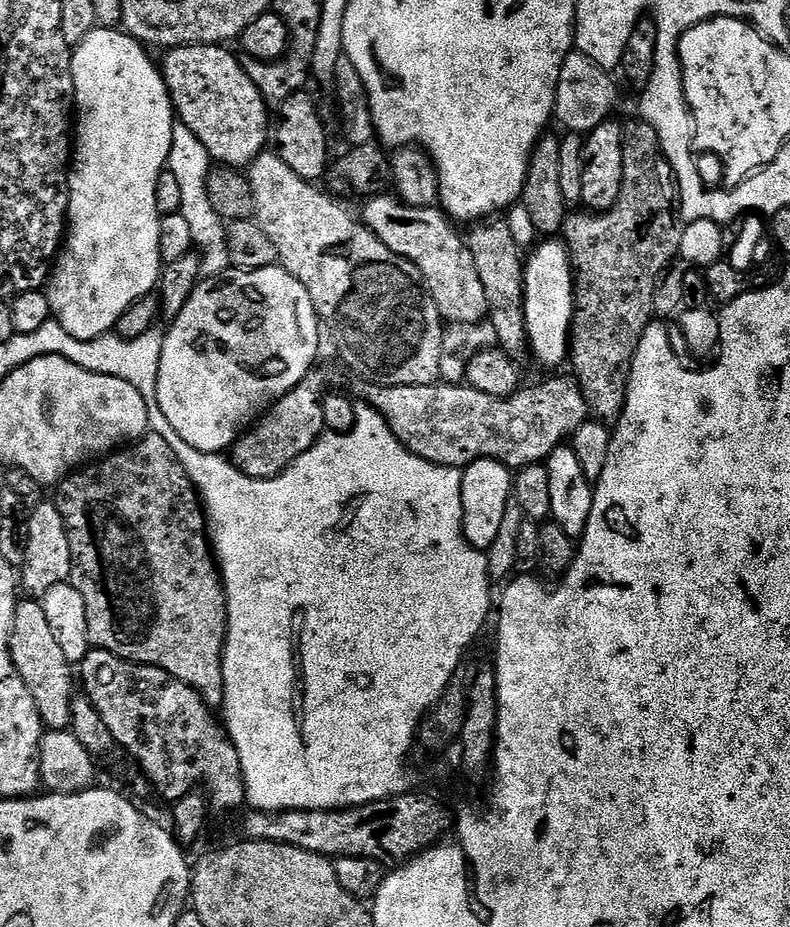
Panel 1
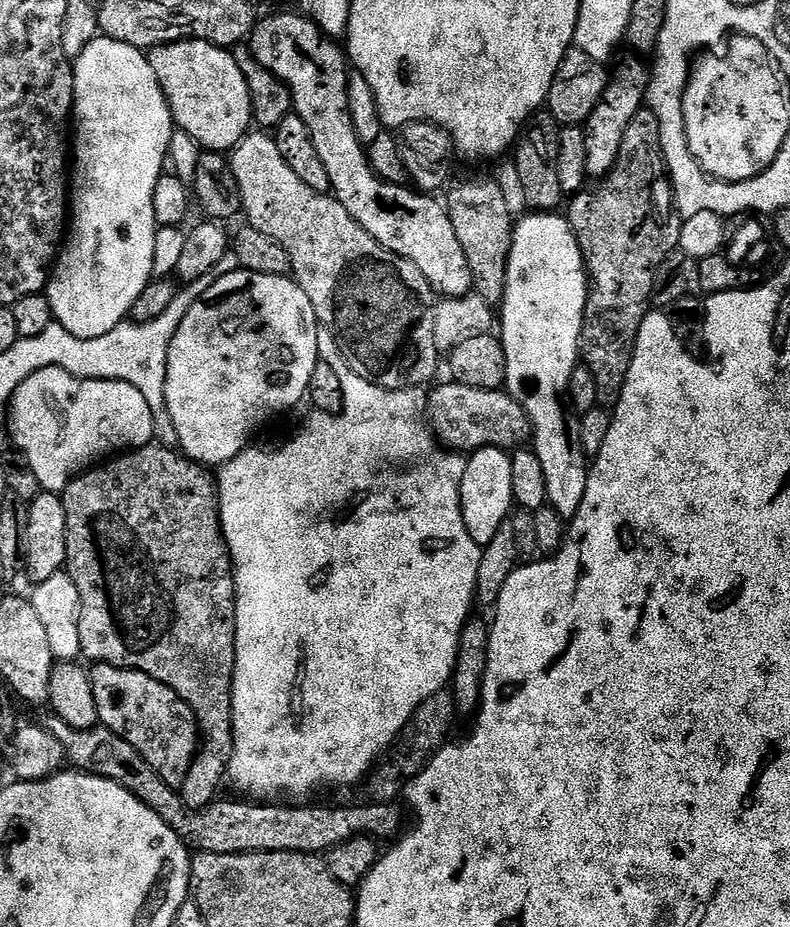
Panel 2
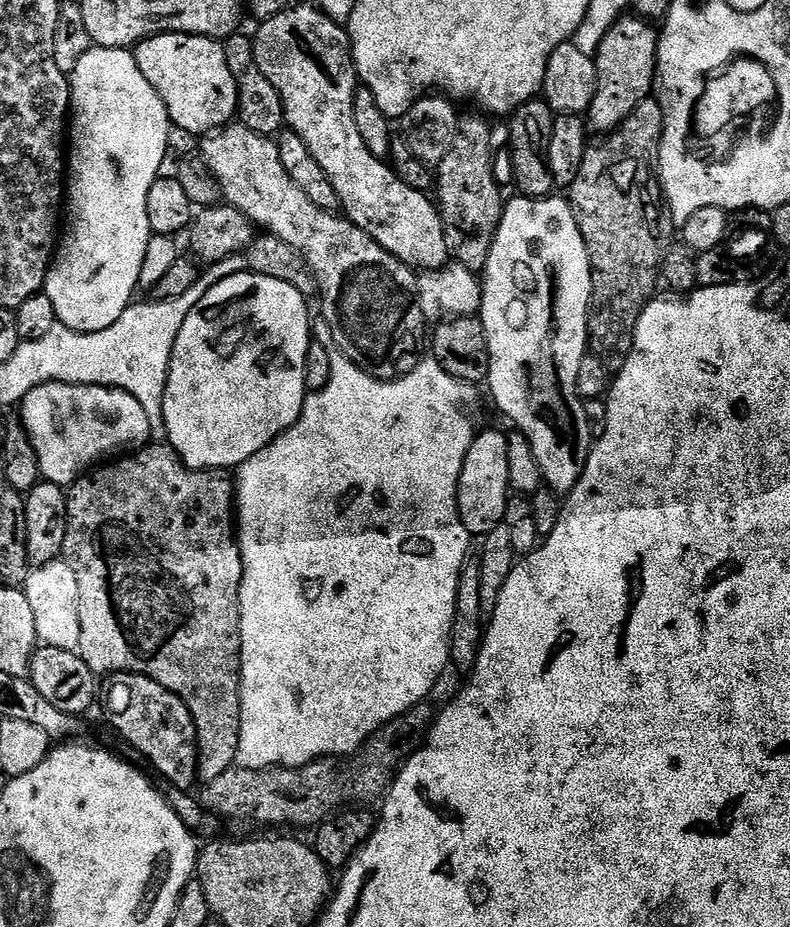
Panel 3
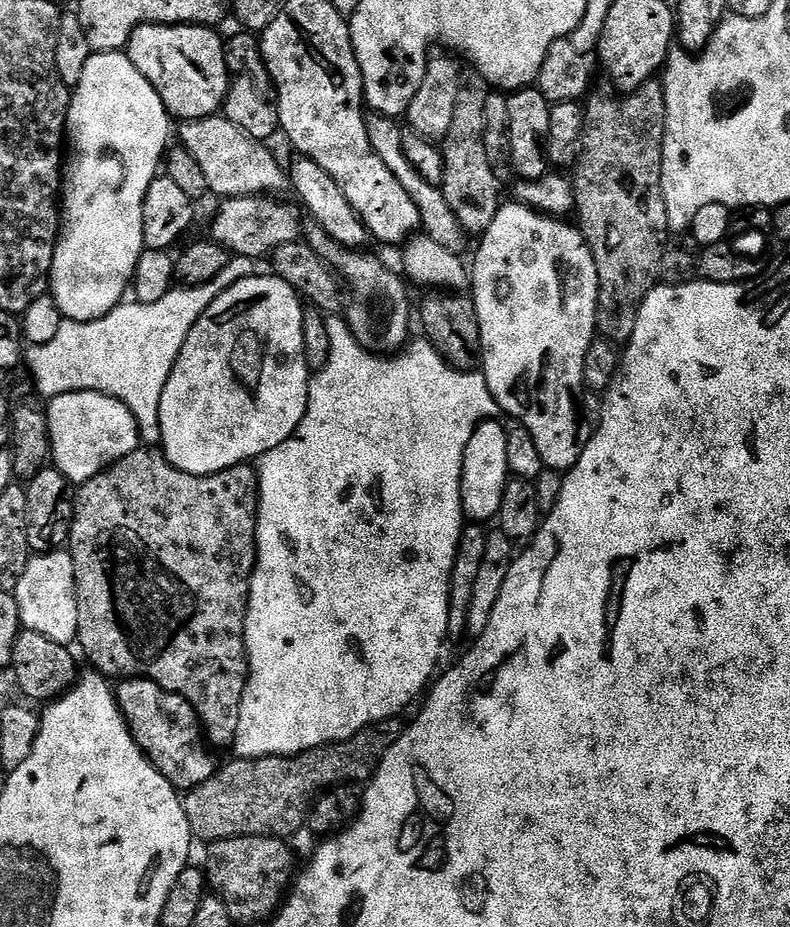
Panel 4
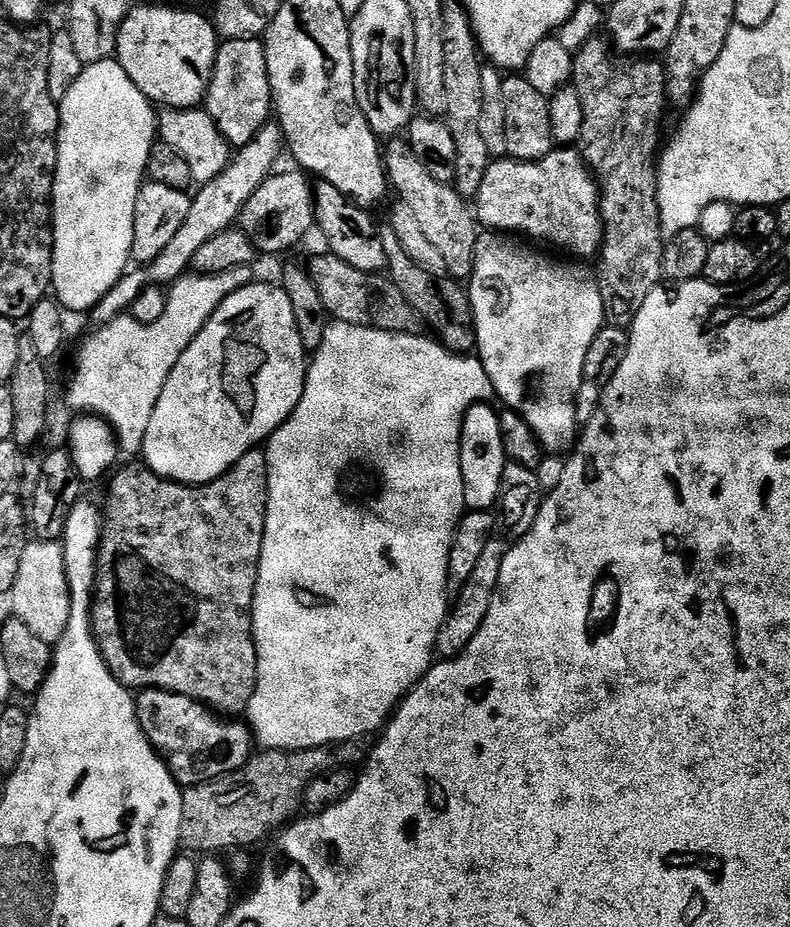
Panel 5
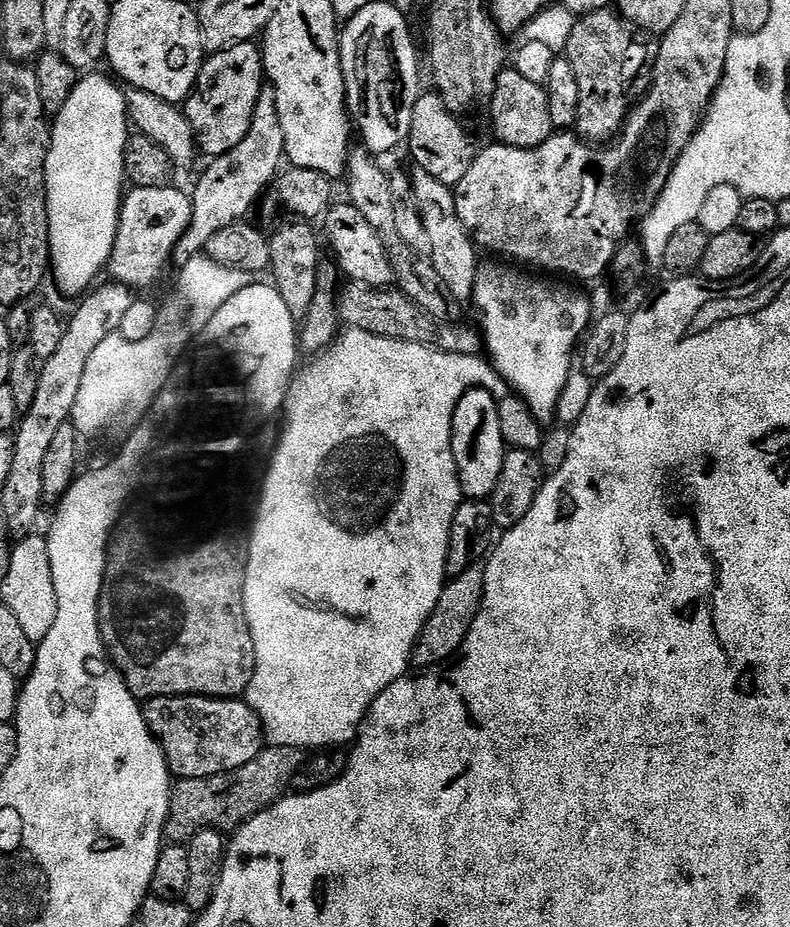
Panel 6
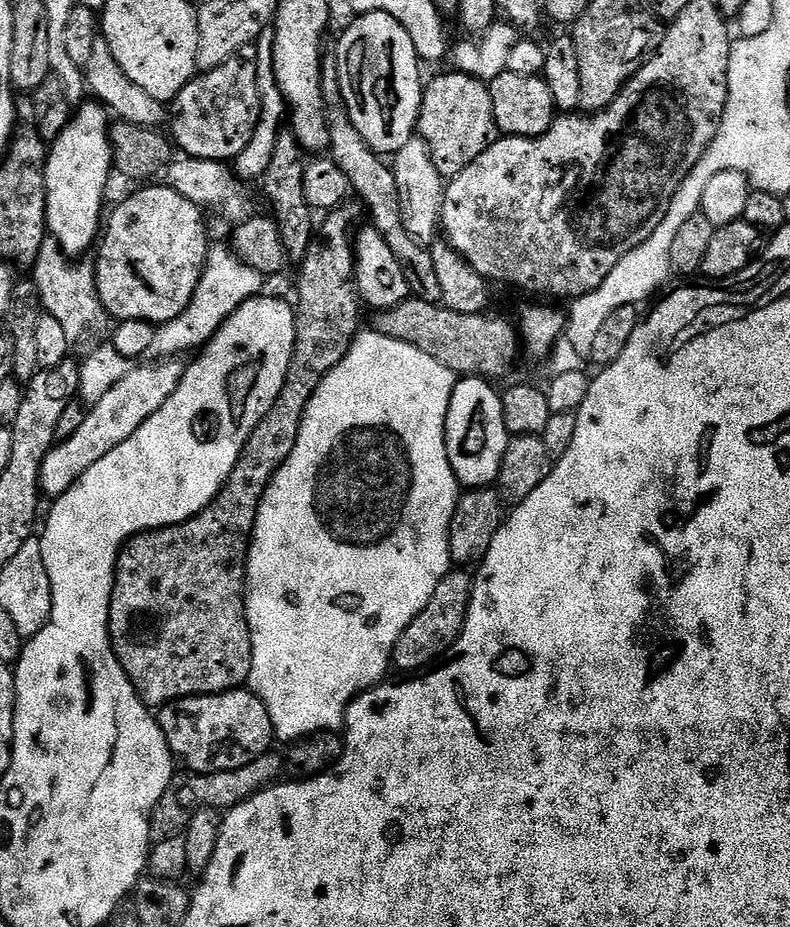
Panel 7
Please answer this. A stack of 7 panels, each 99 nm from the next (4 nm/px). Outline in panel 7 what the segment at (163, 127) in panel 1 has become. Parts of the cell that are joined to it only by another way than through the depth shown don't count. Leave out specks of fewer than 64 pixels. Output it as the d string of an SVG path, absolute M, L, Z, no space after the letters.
M85 102L75 109L71 120L68 121L66 130L62 130L60 137L51 141L48 150L48 165L46 166L46 210L48 211L48 222L46 225L50 236L56 239L62 246L65 254L71 258L80 258L89 251L88 247L97 243L98 237L102 232L102 216L100 220L100 211L104 208L104 191L108 188L108 175L113 175L114 165L112 162L112 142L110 139L110 116L103 104L99 102Z

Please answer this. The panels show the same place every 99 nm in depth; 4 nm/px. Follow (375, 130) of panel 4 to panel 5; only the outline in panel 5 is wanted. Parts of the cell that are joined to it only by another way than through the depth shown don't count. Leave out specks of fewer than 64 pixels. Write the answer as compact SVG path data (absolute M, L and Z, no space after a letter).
M389 139L383 145L382 159L391 191L400 195L399 203L406 205L410 214L414 214L414 219L418 221L422 234L426 234L430 246L434 246L434 250L442 254L443 271L457 282L467 281L472 275L478 235L478 221L469 201L452 184L443 184L434 179L426 171L426 166L418 162L407 139Z

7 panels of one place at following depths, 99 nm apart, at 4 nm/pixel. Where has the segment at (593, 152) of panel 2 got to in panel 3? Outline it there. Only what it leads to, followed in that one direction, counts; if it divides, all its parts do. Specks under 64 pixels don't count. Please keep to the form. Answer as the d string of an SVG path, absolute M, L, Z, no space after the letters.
M625 14L606 30L606 38L598 46L595 54L596 89L594 102L590 102L586 113L586 123L593 133L613 132L644 100L653 95L656 82L656 59L658 58L657 29L649 21L635 14Z

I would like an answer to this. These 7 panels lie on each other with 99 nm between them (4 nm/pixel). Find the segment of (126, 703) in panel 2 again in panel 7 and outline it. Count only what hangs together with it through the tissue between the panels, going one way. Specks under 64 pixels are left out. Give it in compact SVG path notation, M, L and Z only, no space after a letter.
M243 687L233 688L230 692L221 692L215 696L188 696L185 700L172 700L164 705L158 712L158 723L162 734L166 738L168 748L172 751L173 761L177 765L180 764L181 769L187 770L189 773L195 774L218 774L219 772L233 772L234 770L242 770L242 766L250 766L250 762L254 762L260 756L269 755L271 744L274 744L274 733L272 731L272 723L270 722L270 714L268 708L256 697L256 693L251 690L245 690Z

